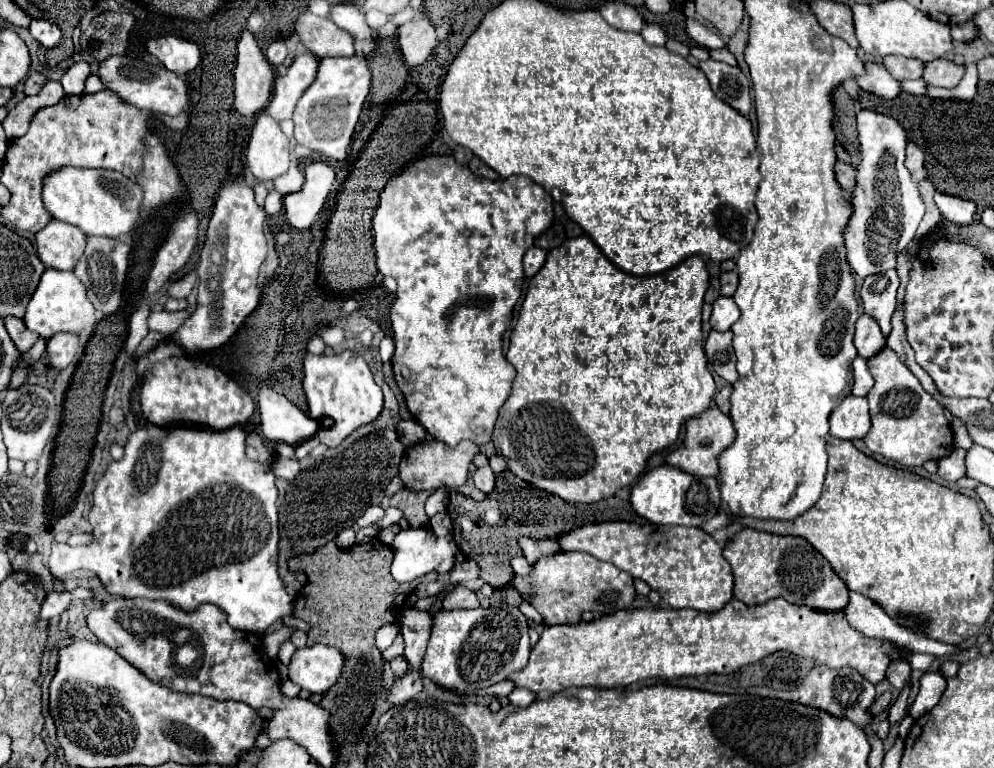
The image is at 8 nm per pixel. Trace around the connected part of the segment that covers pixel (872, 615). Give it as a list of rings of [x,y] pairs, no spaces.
[[[850,593],[850,603],[846,607],[846,617],[856,627],[868,637],[878,637],[878,639],[890,639],[896,643],[896,647],[906,647],[916,653],[930,653],[930,655],[958,655],[962,647],[946,645],[936,639],[912,633],[904,627],[900,627],[886,611],[876,605],[872,599],[860,595],[860,593]]]

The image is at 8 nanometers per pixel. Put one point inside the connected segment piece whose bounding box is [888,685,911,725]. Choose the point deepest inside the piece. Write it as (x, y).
(898, 710)

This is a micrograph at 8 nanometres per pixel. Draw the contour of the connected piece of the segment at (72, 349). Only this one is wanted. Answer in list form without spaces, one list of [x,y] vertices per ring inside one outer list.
[[[60,333],[50,337],[46,353],[50,359],[50,367],[56,367],[56,371],[62,371],[76,355],[80,337],[76,333]]]

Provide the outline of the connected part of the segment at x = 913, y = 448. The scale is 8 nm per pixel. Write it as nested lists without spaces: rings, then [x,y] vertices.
[[[884,347],[878,355],[868,359],[874,387],[868,393],[872,429],[864,437],[866,447],[886,459],[906,467],[918,467],[926,461],[940,461],[954,449],[954,435],[944,415],[942,405],[920,385],[920,381],[900,363],[898,355]]]

